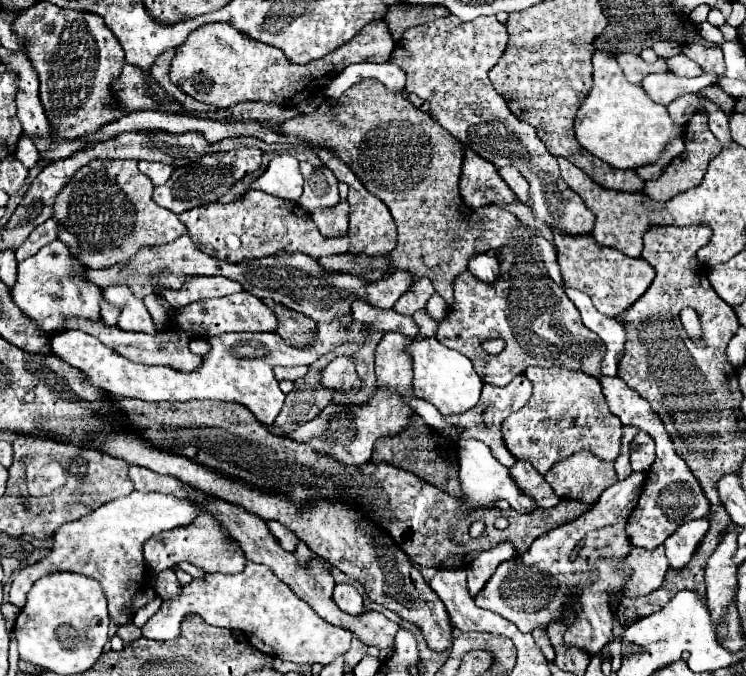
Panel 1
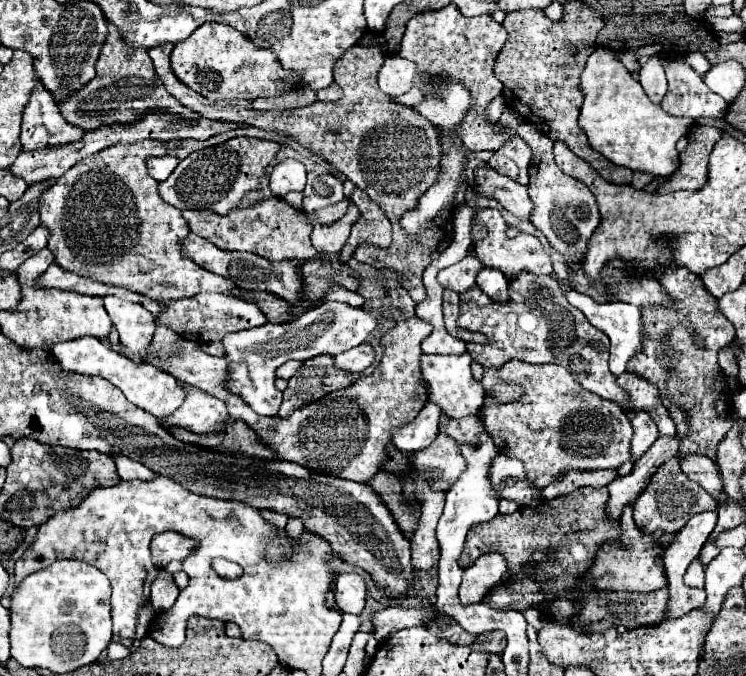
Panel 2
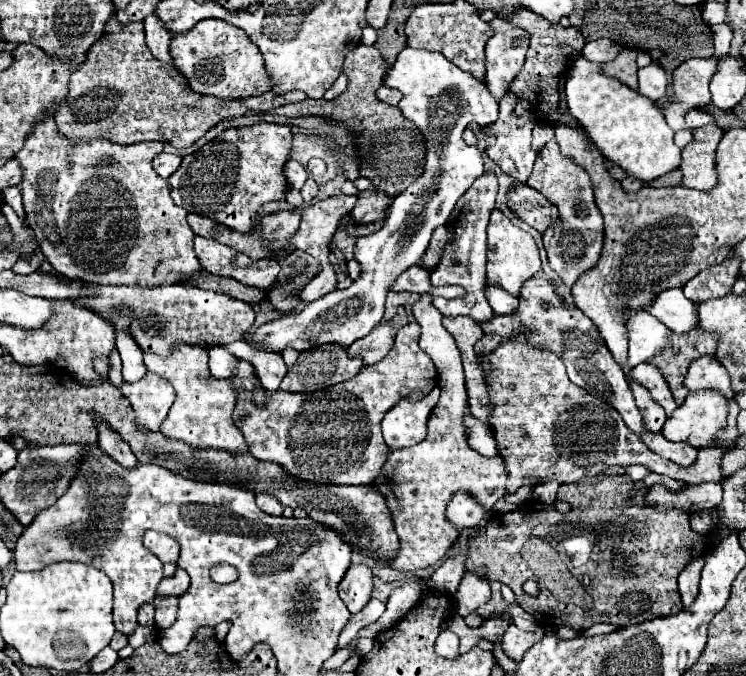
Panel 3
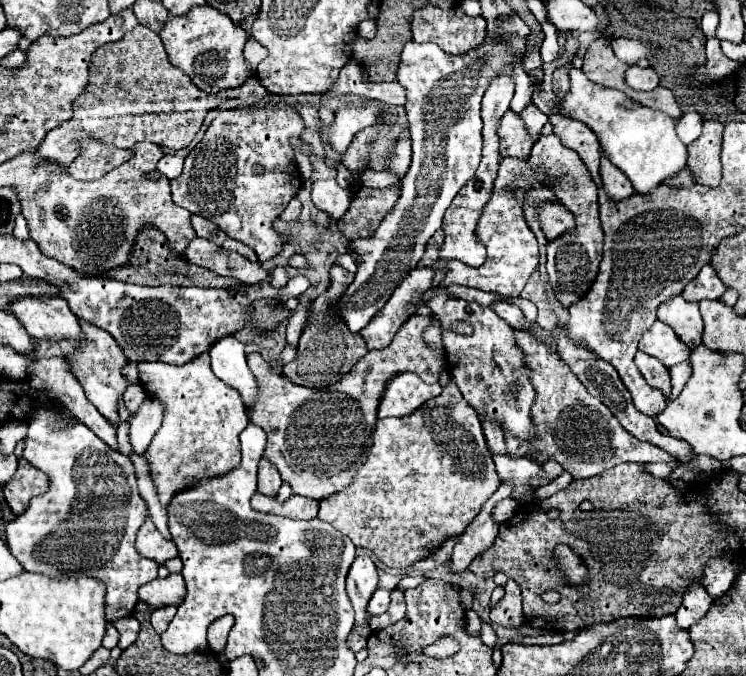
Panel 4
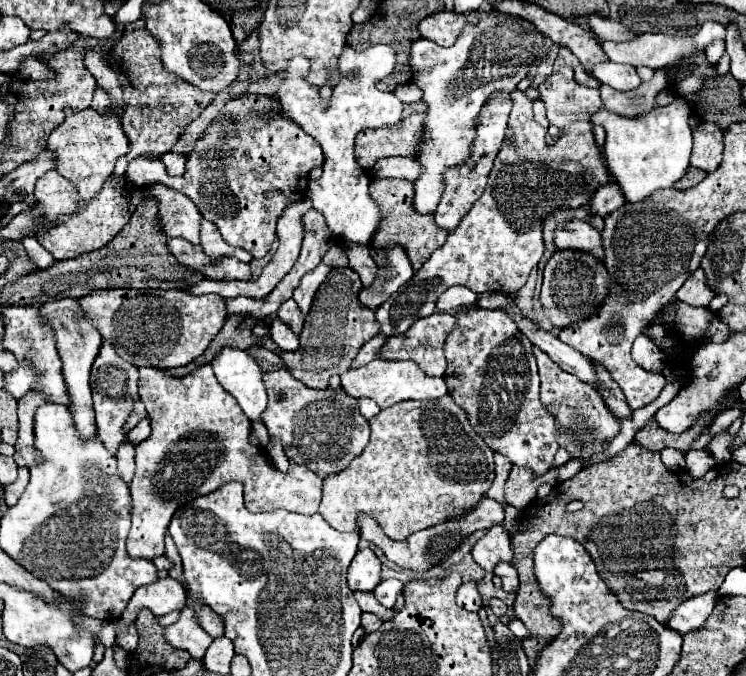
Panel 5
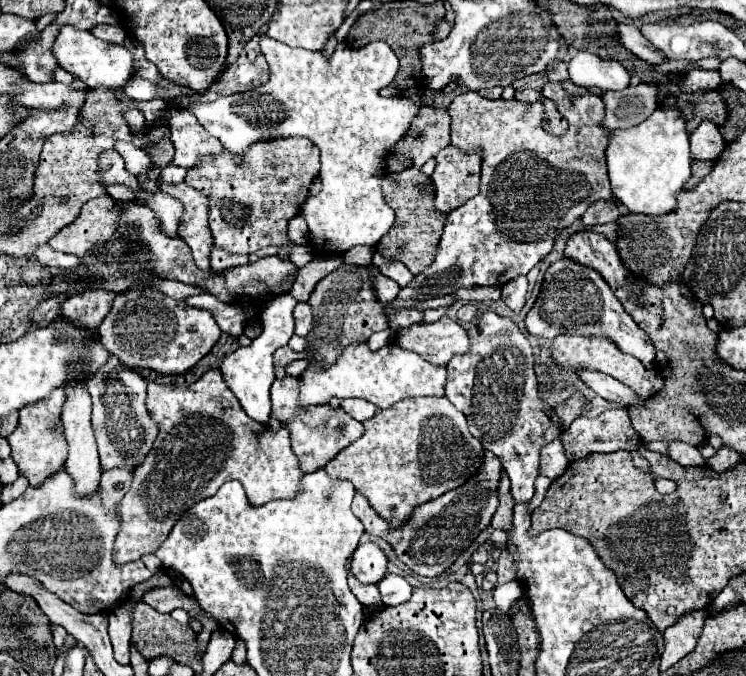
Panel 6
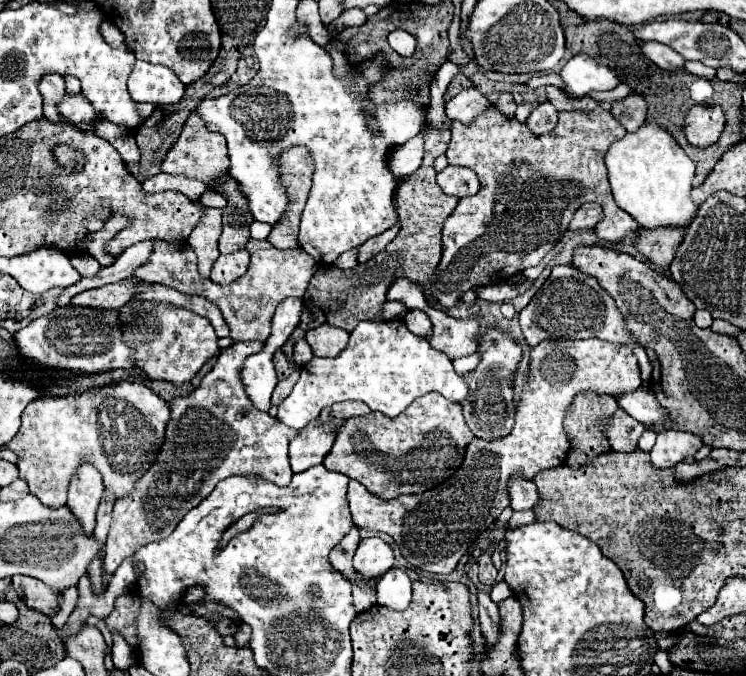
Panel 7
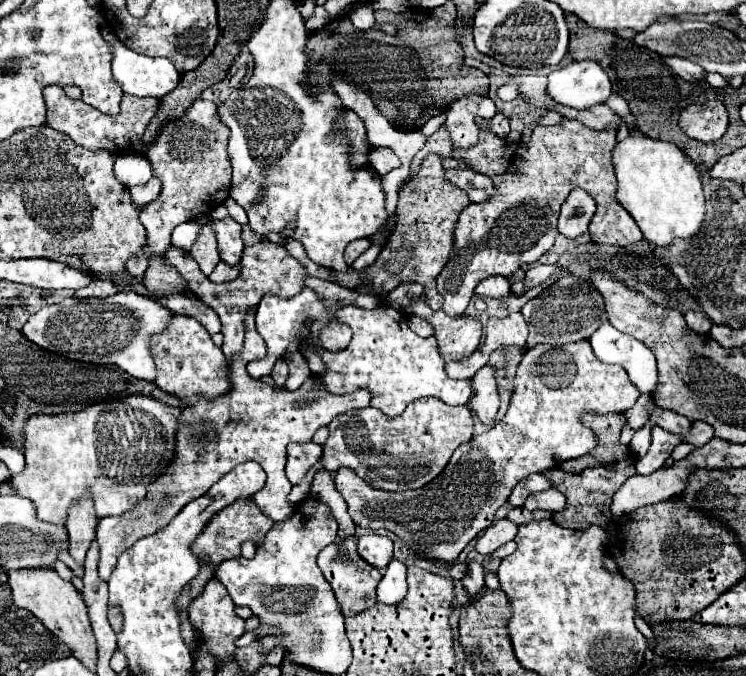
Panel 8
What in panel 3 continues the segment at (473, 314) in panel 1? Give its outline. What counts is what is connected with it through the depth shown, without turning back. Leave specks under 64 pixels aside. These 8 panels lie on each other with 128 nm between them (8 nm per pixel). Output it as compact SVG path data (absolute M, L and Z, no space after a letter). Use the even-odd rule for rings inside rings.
M530 278L520 288L518 300L520 300L520 306L514 314L506 314L506 316L496 314L496 316L492 316L492 320L480 322L484 336L474 346L476 354L494 352L500 346L500 342L504 342L504 340L526 342L526 344L536 346L536 348L548 348L564 362L568 378L572 380L572 384L584 388L592 396L598 396L598 398L606 400L612 408L616 408L622 414L626 426L632 432L640 434L642 442L650 450L654 450L660 456L666 456L668 460L672 460L684 468L688 468L696 462L698 450L694 446L690 446L686 442L668 442L668 440L664 440L662 434L650 434L642 428L642 416L636 408L628 380L626 380L622 368L618 366L618 362L614 360L614 356L608 352L608 348L598 332L598 326L588 316L584 316L576 306L566 306L566 304L562 306L552 282L548 282L544 278Z

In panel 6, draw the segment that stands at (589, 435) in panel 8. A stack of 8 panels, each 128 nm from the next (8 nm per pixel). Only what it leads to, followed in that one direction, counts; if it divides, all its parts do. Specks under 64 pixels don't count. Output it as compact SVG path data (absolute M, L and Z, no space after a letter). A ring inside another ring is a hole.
M562 334L562 336L558 336L554 340L552 356L566 370L576 370L578 366L586 366L586 368L594 368L598 372L604 372L604 374L616 378L618 382L622 382L624 386L632 388L642 398L654 396L656 392L660 392L660 388L664 384L662 378L658 378L654 372L646 370L638 358L634 358L630 354L624 354L620 348L616 348L614 342L610 342L608 338L602 338L602 336L570 336L570 334ZM554 440L550 444L546 444L546 448L542 448L542 456L540 456L540 474L548 476L548 478L556 478L562 476L562 472L566 472L568 468L568 458L564 456L562 444L560 440ZM486 452L484 464L474 478L470 478L464 486L446 492L438 500L430 500L430 504L418 508L418 512L414 512L414 516L410 518L410 524L404 524L402 528L390 528L374 512L374 508L366 504L366 498L358 494L354 496L352 512L364 524L364 532L384 538L394 548L398 560L404 562L414 574L434 578L440 576L446 568L450 568L456 562L456 558L476 540L476 536L490 526L492 516L498 508L496 488L500 472L502 472L500 460L496 456L490 456L490 452Z

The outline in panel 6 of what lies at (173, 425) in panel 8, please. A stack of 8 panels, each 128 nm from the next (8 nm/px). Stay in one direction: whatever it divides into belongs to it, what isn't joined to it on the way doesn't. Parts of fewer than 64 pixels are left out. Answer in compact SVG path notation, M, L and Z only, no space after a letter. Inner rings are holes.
M110 356L110 360L88 378L86 388L94 402L92 426L96 432L102 470L112 470L122 464L134 470L134 466L138 466L144 460L158 434L158 426L150 420L150 414L146 412L144 378L136 370L124 366L116 356ZM60 387L50 392L46 398L32 402L22 408L18 428L8 436L12 458L18 464L18 472L30 480L30 486L42 484L42 480L50 478L58 468L66 462L66 438L62 432L60 412L66 400L66 388Z

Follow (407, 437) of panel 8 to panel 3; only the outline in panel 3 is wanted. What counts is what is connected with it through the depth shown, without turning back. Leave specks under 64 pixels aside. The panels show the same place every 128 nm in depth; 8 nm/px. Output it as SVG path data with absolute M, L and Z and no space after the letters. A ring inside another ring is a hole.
M422 294L422 298L412 306L412 314L422 326L420 348L434 362L441 395L440 402L430 414L428 438L424 440L424 444L418 444L414 448L390 450L382 474L374 482L374 486L384 494L388 502L388 508L394 518L394 528L400 536L400 550L392 560L388 560L390 568L400 572L428 568L444 558L446 548L458 536L458 532L454 532L454 528L446 524L444 516L446 504L450 496L454 496L454 492L466 490L476 500L480 500L482 506L492 508L506 494L508 478L506 464L502 458L486 458L466 444L462 420L468 414L468 396L464 386L460 350L456 346L456 340L452 340L450 332L442 326L442 314L432 304L432 294Z

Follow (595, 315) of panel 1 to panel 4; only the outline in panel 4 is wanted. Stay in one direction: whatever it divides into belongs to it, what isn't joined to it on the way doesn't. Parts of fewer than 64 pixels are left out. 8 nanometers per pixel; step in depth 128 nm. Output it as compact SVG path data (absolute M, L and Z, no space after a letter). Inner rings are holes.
M656 320L640 338L638 350L642 350L648 356L658 358L666 368L672 368L690 356L690 348L678 340L676 332Z

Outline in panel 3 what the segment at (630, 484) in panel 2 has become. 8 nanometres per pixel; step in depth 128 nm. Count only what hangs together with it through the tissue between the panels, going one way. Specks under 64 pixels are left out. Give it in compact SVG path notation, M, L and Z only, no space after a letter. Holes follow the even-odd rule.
M712 390L692 392L688 400L684 400L684 404L674 410L674 416L666 420L662 436L668 442L686 442L686 444L692 444L694 448L706 448L726 424L726 416L728 416L726 404L728 400L720 392L712 392Z

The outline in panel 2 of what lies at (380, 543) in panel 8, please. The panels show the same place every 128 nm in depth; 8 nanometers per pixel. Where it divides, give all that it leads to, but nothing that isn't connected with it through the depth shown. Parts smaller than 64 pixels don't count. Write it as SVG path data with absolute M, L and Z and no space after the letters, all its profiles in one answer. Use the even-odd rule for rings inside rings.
M350 572L338 576L338 590L334 590L334 596L338 594L338 608L348 614L360 614L364 610L364 598L366 598L366 586L364 580Z

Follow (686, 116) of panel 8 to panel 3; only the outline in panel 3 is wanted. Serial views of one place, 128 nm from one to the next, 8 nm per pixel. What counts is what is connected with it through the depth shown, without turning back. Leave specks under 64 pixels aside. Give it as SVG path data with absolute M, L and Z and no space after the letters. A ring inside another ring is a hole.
M716 124L692 130L692 142L682 150L682 186L692 190L710 190L716 184L714 152L724 136Z

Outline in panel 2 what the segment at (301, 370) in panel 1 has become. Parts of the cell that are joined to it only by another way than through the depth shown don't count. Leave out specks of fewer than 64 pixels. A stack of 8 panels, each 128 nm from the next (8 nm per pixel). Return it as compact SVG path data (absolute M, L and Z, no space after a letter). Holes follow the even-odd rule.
M290 360L290 362L282 364L282 366L276 370L276 376L278 376L278 378L284 378L284 380L290 380L290 378L296 374L296 370L298 370L300 366L302 366L302 362Z

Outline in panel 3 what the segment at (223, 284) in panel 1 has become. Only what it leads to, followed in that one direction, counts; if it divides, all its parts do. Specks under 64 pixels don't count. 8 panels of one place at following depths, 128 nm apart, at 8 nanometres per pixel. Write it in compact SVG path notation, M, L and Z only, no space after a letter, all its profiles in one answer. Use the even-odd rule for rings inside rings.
M52 112L38 118L38 136L30 136L28 142L18 152L24 172L20 190L28 214L26 222L38 238L42 254L58 274L90 284L154 288L182 284L202 272L192 246L194 232L186 222L188 212L172 202L168 182L152 168L152 158L164 148L162 142L136 142L122 146L100 138L70 140L58 132ZM104 158L110 158L110 166L98 166Z

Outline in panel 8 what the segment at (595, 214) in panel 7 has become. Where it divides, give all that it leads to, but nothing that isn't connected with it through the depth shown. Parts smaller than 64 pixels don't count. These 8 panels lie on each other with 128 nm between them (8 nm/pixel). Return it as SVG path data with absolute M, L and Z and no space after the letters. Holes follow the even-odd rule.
M576 190L562 204L558 232L566 238L576 238L588 230L588 224L596 212L596 202L582 190Z

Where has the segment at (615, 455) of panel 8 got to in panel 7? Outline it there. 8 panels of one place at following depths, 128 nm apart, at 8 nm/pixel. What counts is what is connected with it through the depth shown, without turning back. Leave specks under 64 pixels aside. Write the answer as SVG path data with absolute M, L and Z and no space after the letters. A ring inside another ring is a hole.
M590 390L576 394L576 398L572 400L572 404L568 406L566 416L564 416L564 430L572 442L568 460L566 460L568 466L582 466L586 460L592 460L594 456L598 456L600 452L606 452L610 448L606 444L606 438L604 438L600 426L606 420L606 416L612 416L616 410L618 410L618 404L608 394L598 394L598 392L590 392Z

